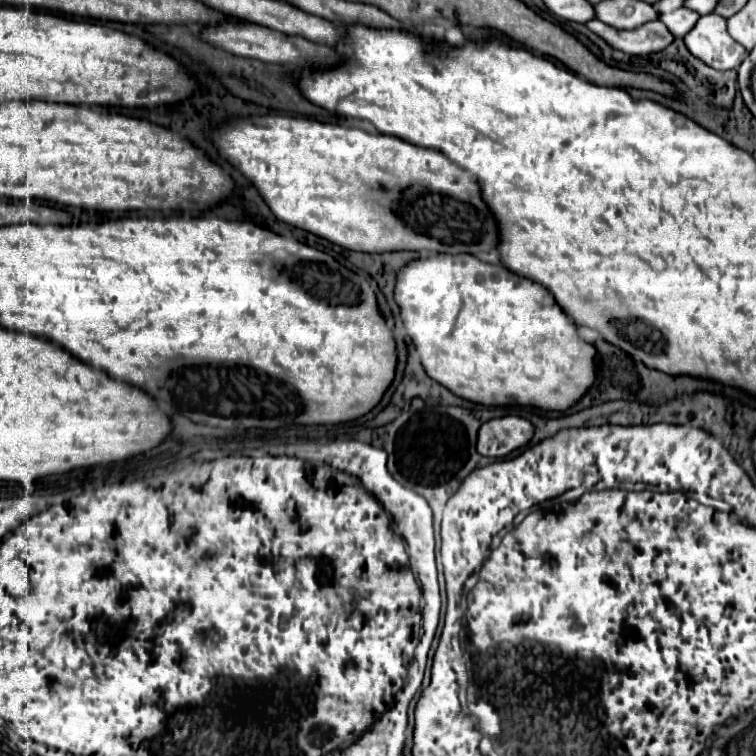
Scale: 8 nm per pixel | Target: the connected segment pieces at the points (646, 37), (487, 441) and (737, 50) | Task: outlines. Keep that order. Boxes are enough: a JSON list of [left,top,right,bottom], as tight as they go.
[[586,19,674,55],[478,417,534,457],[684,13,746,71]]

